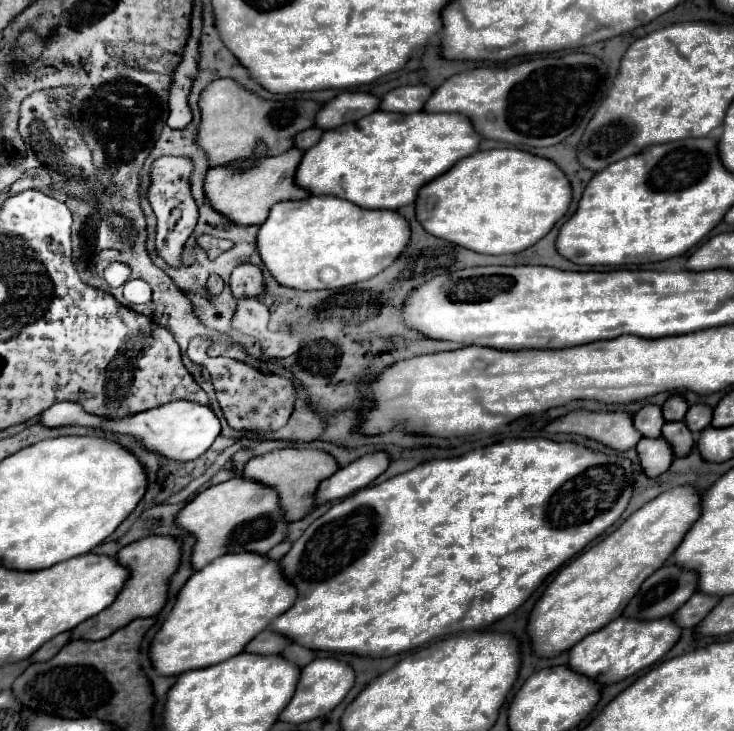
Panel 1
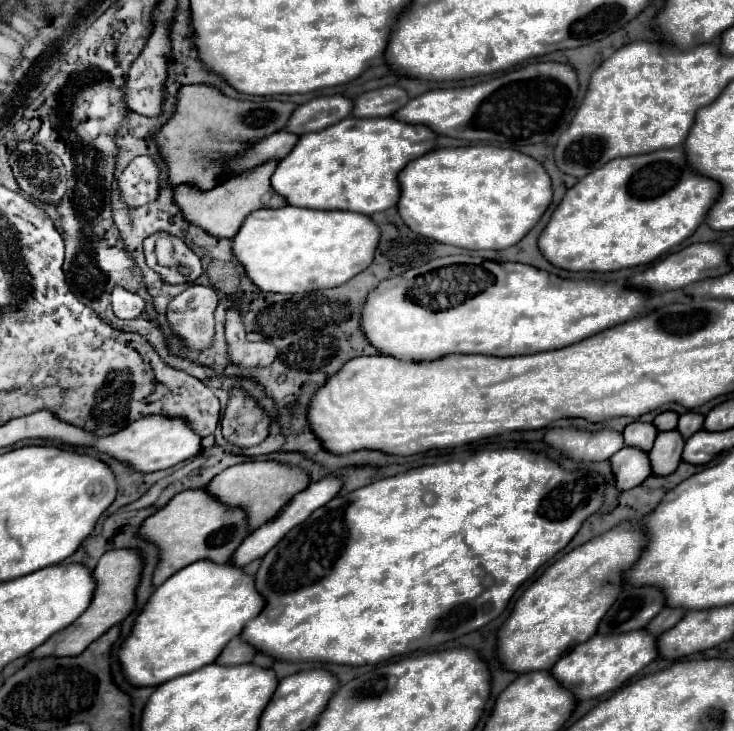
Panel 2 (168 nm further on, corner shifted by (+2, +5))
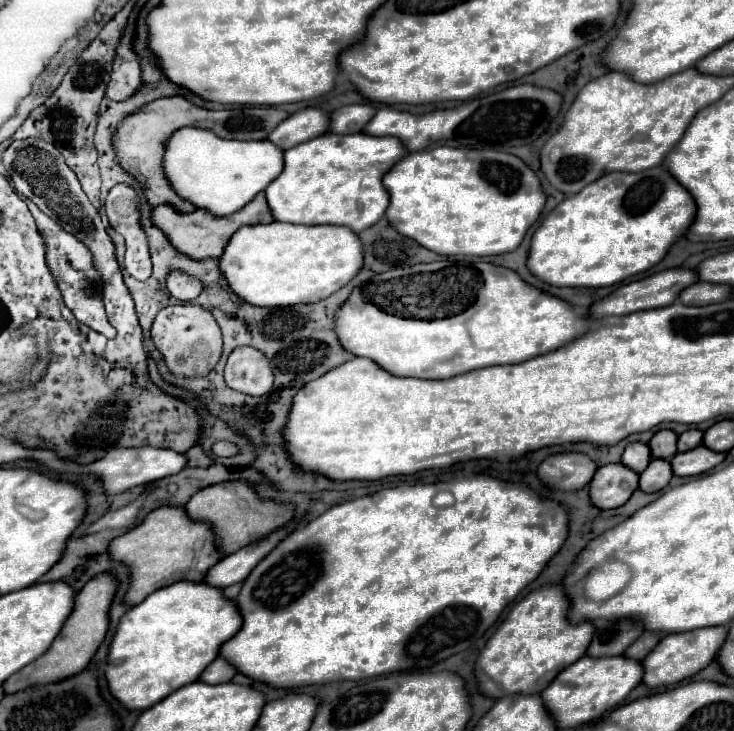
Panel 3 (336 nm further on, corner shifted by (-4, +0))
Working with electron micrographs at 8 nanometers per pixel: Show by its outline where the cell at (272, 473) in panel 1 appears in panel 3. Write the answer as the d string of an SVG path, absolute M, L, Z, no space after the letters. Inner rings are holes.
M220 483L220 485L210 485L202 491L198 491L186 505L184 511L190 519L204 521L212 525L216 533L216 547L220 549L222 555L236 553L238 549L260 541L268 537L270 533L278 531L284 527L292 515L294 515L294 505L284 505L284 503L274 503L274 501L262 501L254 495L252 485L248 483Z

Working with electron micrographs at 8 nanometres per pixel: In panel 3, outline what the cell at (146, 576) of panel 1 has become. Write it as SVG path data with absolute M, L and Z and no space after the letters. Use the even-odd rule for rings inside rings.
M108 573L92 577L76 593L74 609L72 609L70 617L66 619L62 631L58 633L58 637L50 645L50 649L44 655L40 655L36 661L32 661L30 665L26 665L24 669L20 669L12 677L8 677L2 685L4 695L18 693L20 689L26 689L26 687L32 687L32 685L50 685L50 683L56 683L56 681L62 681L62 679L68 679L68 677L80 673L90 663L92 655L96 653L98 645L102 643L102 639L108 631L108 609L110 609L110 603L114 599L116 587L118 587L116 579Z

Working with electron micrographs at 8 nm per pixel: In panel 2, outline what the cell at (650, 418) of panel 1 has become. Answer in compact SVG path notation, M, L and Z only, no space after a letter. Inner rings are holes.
M636 420L636 422L628 424L622 434L624 434L626 446L636 446L636 448L648 452L648 450L652 448L654 440L656 440L658 430L656 430L650 422L640 422L640 420Z

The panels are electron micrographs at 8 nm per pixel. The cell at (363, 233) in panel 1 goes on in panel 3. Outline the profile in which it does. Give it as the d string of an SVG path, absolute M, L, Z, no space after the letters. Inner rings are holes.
M246 225L224 247L220 271L232 293L260 307L316 303L342 289L362 269L362 245L354 231L336 225Z

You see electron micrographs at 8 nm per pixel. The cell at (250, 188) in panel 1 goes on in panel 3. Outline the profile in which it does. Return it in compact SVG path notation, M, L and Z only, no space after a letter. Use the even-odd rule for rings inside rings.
M260 193L258 197L254 197L244 209L228 215L228 217L212 217L206 211L194 211L194 213L176 213L170 205L160 205L152 209L152 225L156 225L158 229L162 229L162 233L168 237L168 241L172 243L172 247L194 259L194 261L202 261L202 259L218 259L228 243L228 239L244 225L260 225L260 223L270 223L272 215L270 209L266 205L266 197L264 193Z

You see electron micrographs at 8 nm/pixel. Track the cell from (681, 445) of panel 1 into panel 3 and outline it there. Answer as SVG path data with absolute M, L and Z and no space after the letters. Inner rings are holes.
M654 459L650 461L650 465L640 473L640 481L638 481L638 489L644 493L656 493L660 489L664 489L668 485L672 477L672 469L670 463L664 459Z

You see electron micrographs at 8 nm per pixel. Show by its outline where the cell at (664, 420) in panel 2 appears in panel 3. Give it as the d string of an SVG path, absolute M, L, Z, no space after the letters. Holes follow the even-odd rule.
M664 429L658 431L652 439L650 439L650 453L654 459L670 459L676 455L676 433Z

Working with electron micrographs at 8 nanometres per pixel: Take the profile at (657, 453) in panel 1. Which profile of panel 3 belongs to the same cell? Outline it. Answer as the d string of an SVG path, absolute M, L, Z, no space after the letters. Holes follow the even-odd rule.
M604 465L590 481L590 501L598 509L616 509L624 505L638 489L638 475L626 465Z

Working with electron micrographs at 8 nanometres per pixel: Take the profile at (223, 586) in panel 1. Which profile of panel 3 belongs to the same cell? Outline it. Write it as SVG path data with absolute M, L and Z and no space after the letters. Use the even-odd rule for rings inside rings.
M178 581L168 589L160 589L148 595L140 605L130 607L122 615L116 633L110 641L106 671L104 671L108 691L128 711L144 711L156 705L156 701L162 701L164 697L168 697L168 693L180 689L180 685L196 681L200 673L218 657L220 645L226 643L232 637L232 633L238 633L240 623L242 617L236 611L234 599L224 599L220 589L210 587L206 583Z

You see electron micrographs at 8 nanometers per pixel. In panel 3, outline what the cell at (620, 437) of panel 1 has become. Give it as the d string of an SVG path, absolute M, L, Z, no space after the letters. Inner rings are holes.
M560 453L542 461L538 479L550 489L578 491L590 483L596 465L582 453Z

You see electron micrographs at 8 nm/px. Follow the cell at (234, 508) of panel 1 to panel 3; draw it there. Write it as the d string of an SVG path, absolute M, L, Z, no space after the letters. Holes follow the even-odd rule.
M160 507L150 511L140 525L112 539L108 545L110 559L124 563L130 571L130 589L124 595L124 603L134 607L150 593L176 581L200 583L206 571L222 559L214 539L216 537L210 525L202 521L190 521L182 507Z

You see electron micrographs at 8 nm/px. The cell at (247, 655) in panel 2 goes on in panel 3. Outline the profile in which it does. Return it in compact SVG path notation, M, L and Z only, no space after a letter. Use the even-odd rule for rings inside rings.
M218 657L204 669L204 673L200 675L198 681L208 681L208 685L218 685L218 683L230 681L234 675L236 675L236 669L222 657Z

